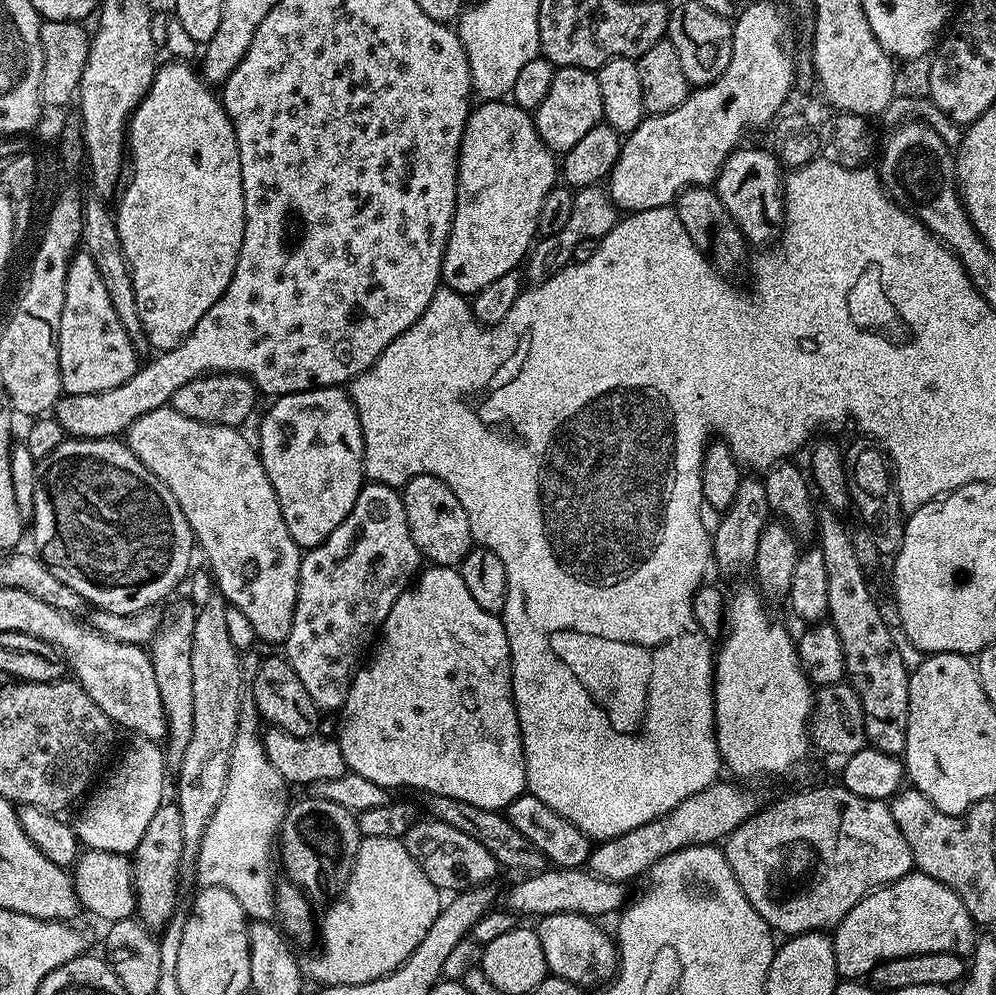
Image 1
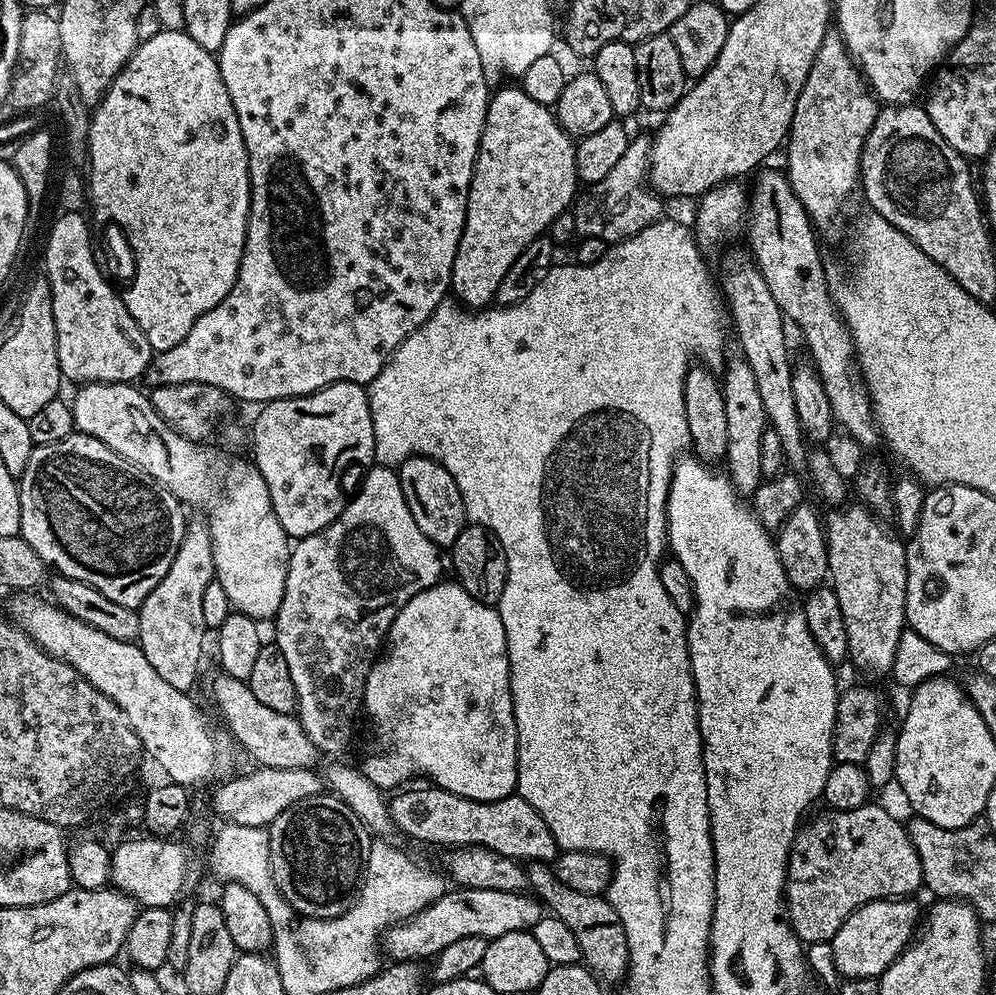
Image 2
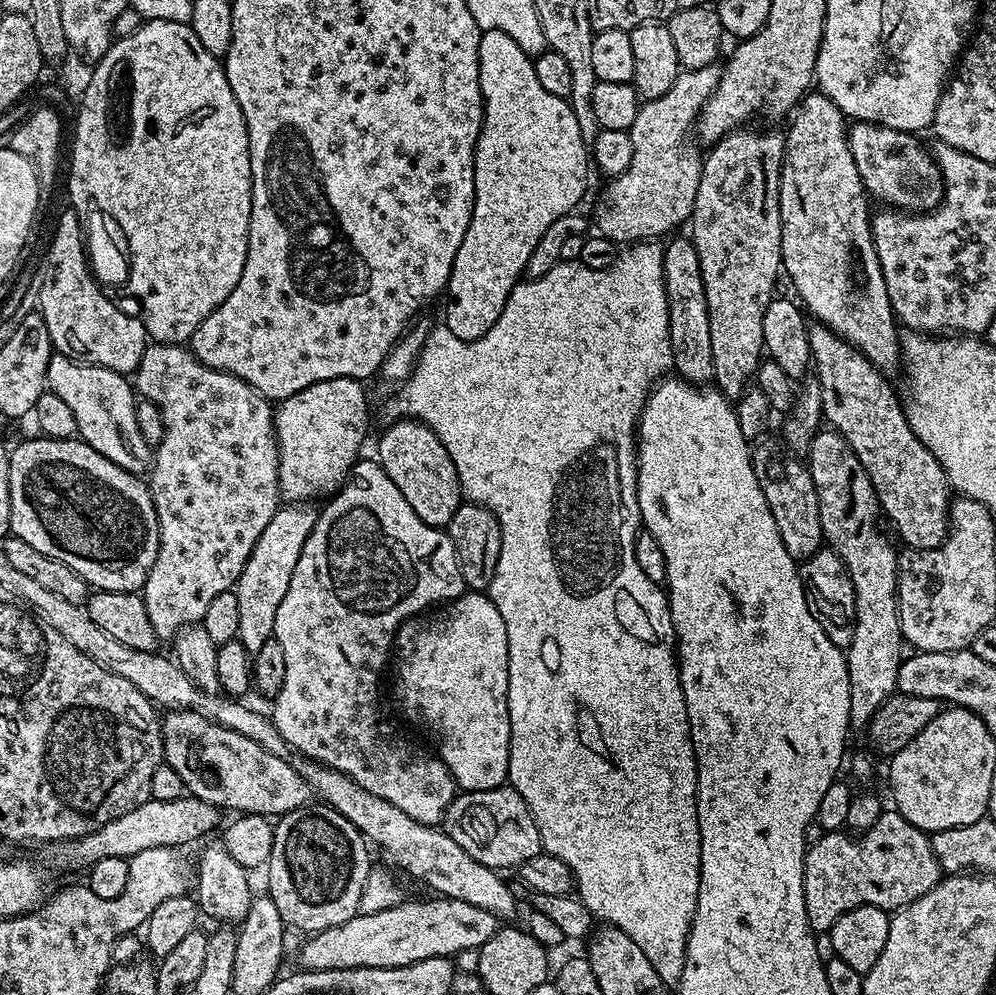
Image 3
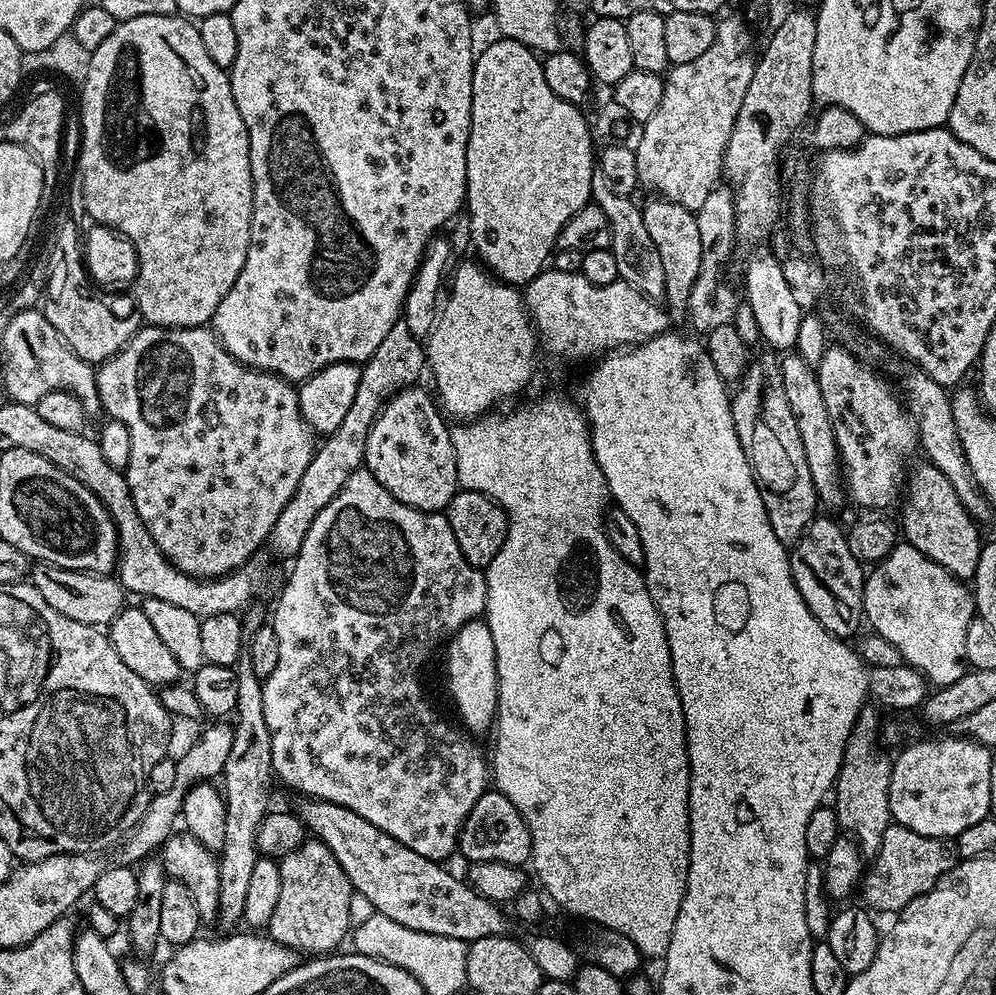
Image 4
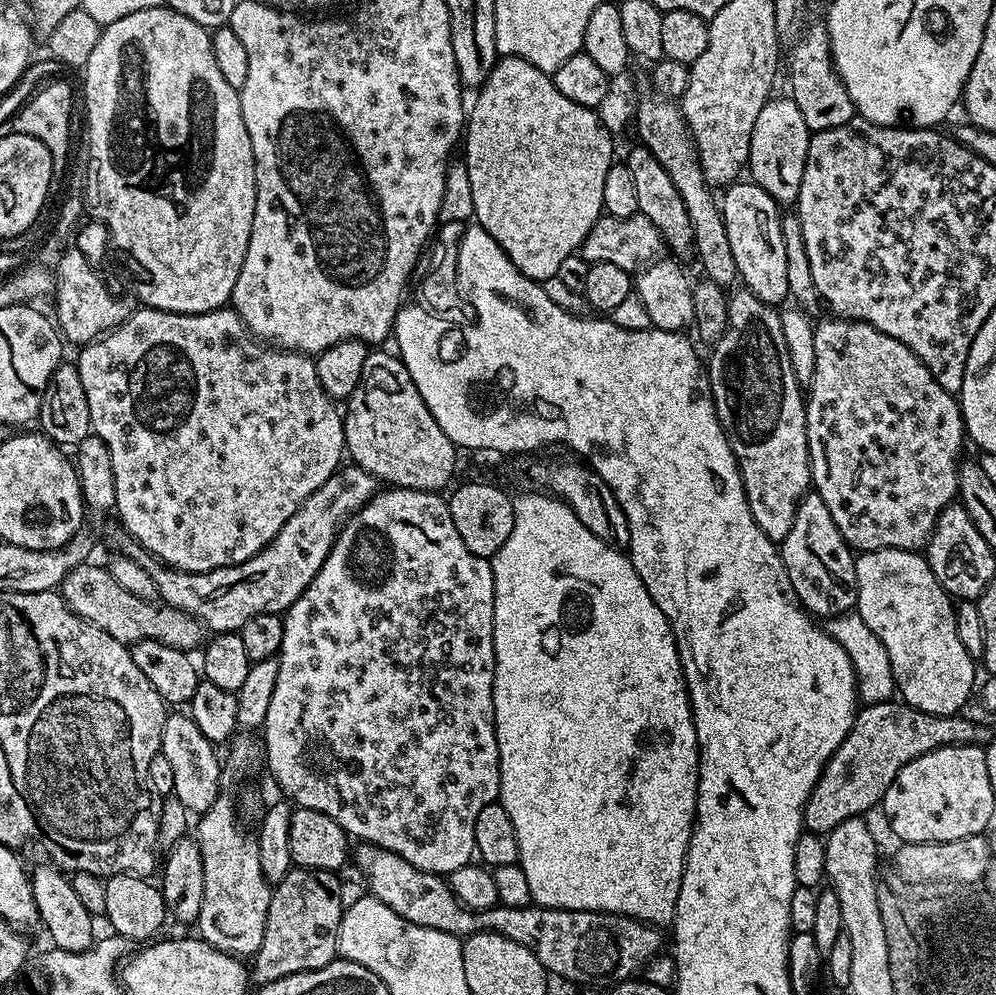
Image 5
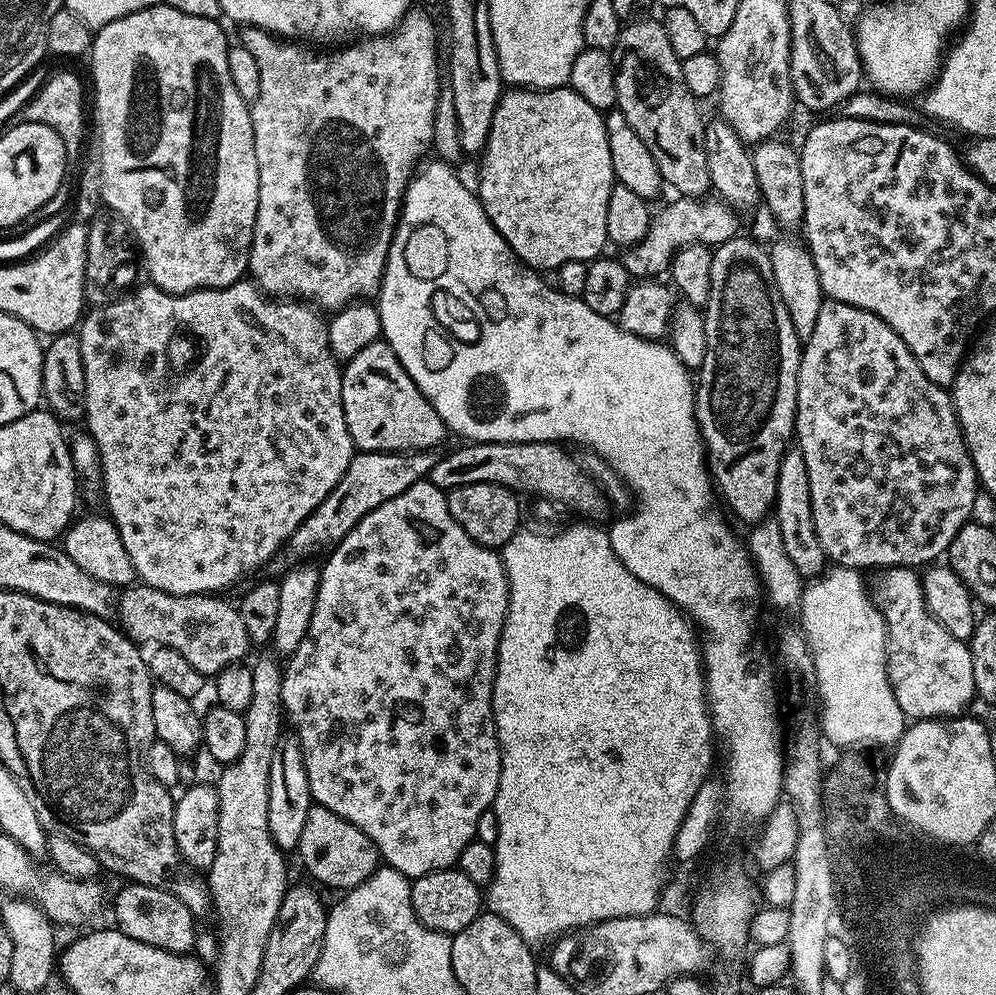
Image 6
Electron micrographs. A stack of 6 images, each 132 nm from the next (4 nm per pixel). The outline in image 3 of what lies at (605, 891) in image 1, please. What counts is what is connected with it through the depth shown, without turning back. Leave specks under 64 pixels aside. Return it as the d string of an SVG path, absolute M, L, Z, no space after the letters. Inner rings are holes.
M405 899L377 912L360 912L342 922L342 926L330 926L321 932L311 933L300 948L299 967L309 972L321 972L410 966L414 962L422 962L422 958L452 958L467 948L479 949L495 934L498 919L490 910L482 910L469 902L432 899Z

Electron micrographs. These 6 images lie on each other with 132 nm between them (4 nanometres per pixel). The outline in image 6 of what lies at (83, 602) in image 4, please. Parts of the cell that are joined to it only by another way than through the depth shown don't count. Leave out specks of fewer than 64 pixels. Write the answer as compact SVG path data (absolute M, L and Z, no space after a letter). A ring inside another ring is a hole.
M125 587L119 593L114 612L117 617L120 615L118 624L124 635L137 644L178 650L206 678L215 678L231 664L241 663L248 648L253 647L235 603L227 604L216 594L179 596L157 588L136 587Z

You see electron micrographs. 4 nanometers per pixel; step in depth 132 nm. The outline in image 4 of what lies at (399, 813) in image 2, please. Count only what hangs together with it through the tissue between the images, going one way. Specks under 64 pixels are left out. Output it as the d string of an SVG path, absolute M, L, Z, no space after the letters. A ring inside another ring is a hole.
M485 790L482 798L474 802L474 810L466 818L460 831L458 845L459 855L465 856L465 861L471 862L506 862L517 866L524 866L532 858L532 839L530 830L518 814L514 802L495 790Z

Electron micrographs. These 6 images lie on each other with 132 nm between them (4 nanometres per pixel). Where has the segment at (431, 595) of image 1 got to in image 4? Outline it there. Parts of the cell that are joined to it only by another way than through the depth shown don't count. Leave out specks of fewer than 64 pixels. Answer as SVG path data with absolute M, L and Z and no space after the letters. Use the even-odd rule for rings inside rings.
M483 619L472 620L456 631L450 641L452 657L444 664L444 672L448 675L448 692L456 703L456 712L460 715L459 723L469 733L484 732L496 722L496 655L494 654L494 638L490 635L487 623Z

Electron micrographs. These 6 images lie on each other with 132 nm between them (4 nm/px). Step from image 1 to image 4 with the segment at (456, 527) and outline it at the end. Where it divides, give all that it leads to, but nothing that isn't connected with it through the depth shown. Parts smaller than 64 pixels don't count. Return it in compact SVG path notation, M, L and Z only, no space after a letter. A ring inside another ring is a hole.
M420 386L405 387L384 404L366 438L363 463L374 474L374 478L378 478L378 482L382 482L382 486L386 486L386 490L390 490L394 498L398 498L398 502L423 512L444 512L458 491L458 466L449 425L444 425L445 417L437 401L429 396Z

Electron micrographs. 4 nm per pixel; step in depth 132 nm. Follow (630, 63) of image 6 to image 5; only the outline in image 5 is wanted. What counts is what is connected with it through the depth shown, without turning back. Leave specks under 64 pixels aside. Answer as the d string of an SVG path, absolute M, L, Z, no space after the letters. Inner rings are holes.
M659 94L639 97L635 113L634 124L638 126L639 140L662 163L663 168L670 175L678 194L682 196L690 216L695 255L698 254L703 275L722 289L733 287L739 279L737 262L731 253L730 240L726 235L724 217L716 198L713 198L711 187L701 170L700 158L696 144L689 134L688 124L679 110L679 105L668 97Z

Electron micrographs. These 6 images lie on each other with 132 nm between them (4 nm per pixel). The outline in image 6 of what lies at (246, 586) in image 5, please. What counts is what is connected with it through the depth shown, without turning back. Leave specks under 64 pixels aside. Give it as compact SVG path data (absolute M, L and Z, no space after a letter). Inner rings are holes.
M357 451L352 457L350 466L346 466L346 474L330 490L325 500L313 510L308 517L294 530L288 539L287 551L301 552L301 557L308 558L311 552L319 548L328 550L343 536L350 534L354 526L370 510L382 506L382 502L390 502L398 494L410 490L418 481L425 479L428 472L435 466L438 456L435 451L427 452L361 452Z

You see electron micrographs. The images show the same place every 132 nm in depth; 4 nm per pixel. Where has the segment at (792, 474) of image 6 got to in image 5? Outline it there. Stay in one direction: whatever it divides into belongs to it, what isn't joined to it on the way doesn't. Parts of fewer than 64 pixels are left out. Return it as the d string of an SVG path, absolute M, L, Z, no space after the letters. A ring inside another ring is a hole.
M814 490L800 500L790 534L779 541L780 557L801 608L813 617L835 618L856 606L856 556L842 538L826 502Z

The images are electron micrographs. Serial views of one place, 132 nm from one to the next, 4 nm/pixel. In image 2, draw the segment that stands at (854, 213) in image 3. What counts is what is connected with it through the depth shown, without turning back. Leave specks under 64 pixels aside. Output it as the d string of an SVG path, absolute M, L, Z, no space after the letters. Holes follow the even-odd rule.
M829 31L824 37L822 46L818 46L818 54L814 58L814 66L810 66L810 74L806 74L806 82L802 94L798 94L798 106L794 106L794 118L792 119L792 128L788 131L788 139L786 141L786 152L788 148L788 168L786 167L786 175L790 186L794 190L794 194L798 196L798 202L802 202L802 206L808 212L808 216L812 220L812 226L817 233L825 241L840 240L844 236L844 207L848 204L848 199L852 195L857 195L858 185L862 180L862 169L860 167L860 156L864 152L864 140L870 134L870 130L876 121L876 113L878 111L878 101L872 95L857 63L848 55L848 47L844 44L844 40L839 34L839 31Z

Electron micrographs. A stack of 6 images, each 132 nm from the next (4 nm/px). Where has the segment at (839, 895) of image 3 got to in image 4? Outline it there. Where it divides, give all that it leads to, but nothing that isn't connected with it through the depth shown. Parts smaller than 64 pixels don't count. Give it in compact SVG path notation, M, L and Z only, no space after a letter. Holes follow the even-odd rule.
M895 822L889 824L882 838L882 846L871 861L872 869L869 867L863 873L863 903L877 913L880 911L896 914L914 898L926 894L952 869L954 852L949 845L948 849L944 844L947 843L935 836L923 836Z

